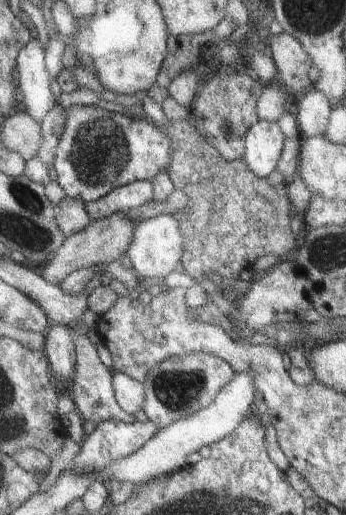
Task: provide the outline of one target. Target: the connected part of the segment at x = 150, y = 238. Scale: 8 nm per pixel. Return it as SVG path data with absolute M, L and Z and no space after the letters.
M157 215L137 222L133 238L124 255L129 256L135 274L144 277L162 278L175 270L180 270L183 256L183 235L179 227L182 215Z

